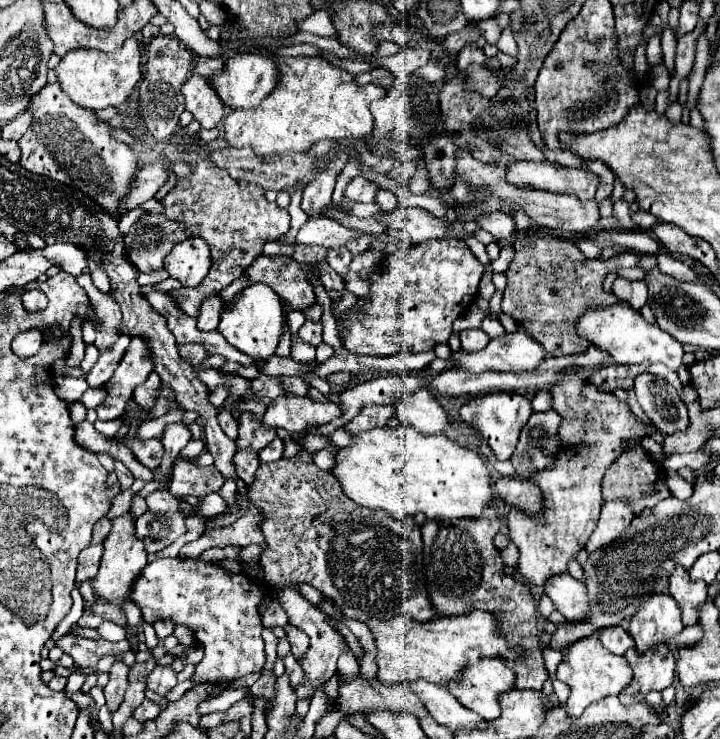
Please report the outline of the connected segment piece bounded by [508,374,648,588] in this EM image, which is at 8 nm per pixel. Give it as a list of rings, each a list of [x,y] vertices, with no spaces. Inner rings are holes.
[[[576,374],[562,376],[552,386],[550,394],[554,410],[564,418],[560,434],[568,444],[568,450],[558,456],[554,466],[534,476],[546,494],[546,524],[538,524],[532,518],[526,518],[522,510],[512,508],[508,514],[510,540],[518,548],[516,570],[536,588],[544,588],[548,578],[568,572],[568,564],[576,560],[578,552],[584,548],[596,526],[602,508],[600,482],[606,466],[610,466],[620,456],[624,442],[640,442],[640,438],[648,434],[648,428],[638,418],[634,418],[624,402],[620,402],[614,394],[596,390]],[[588,420],[592,424],[586,424]],[[572,446],[580,448],[572,450]]]

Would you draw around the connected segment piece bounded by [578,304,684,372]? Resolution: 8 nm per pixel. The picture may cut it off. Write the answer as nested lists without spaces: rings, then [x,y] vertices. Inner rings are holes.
[[[616,304],[606,308],[586,310],[582,320],[578,322],[578,334],[588,338],[594,346],[606,350],[616,364],[666,364],[670,370],[678,370],[682,366],[684,348],[670,334],[660,330],[656,324],[650,324],[642,318],[642,314],[628,304]]]

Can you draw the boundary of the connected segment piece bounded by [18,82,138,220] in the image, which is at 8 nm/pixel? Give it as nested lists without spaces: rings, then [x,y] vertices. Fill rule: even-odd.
[[[58,82],[46,84],[30,102],[28,110],[32,112],[32,124],[28,132],[18,140],[22,158],[20,164],[40,176],[54,178],[62,184],[74,186],[84,194],[90,194],[102,210],[110,210],[114,218],[120,218],[118,206],[130,188],[130,182],[138,174],[138,156],[132,146],[120,142],[112,136],[114,128],[96,118],[92,110],[86,110],[70,100],[64,94]]]

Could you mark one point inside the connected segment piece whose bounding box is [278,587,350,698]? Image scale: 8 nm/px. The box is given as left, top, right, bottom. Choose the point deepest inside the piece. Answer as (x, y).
(326, 644)

